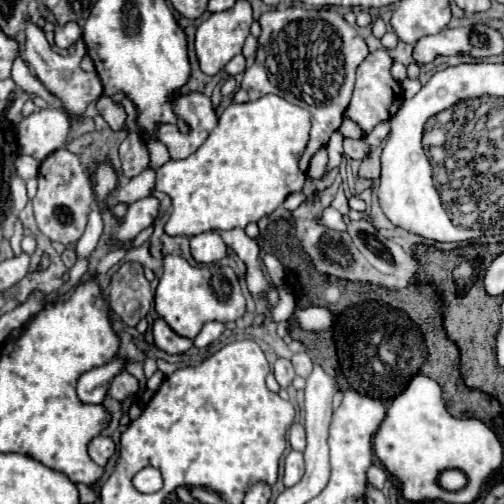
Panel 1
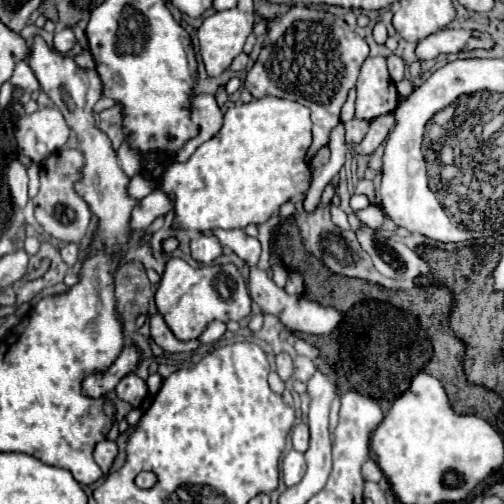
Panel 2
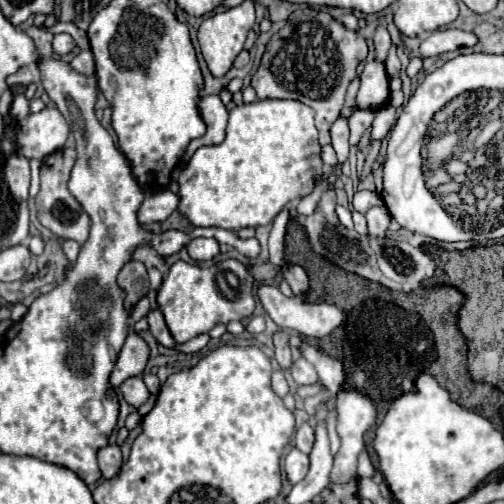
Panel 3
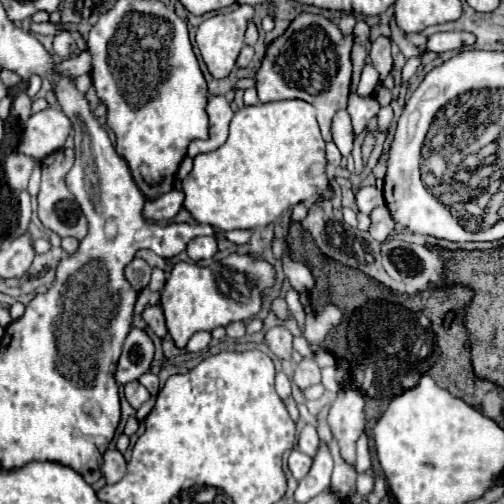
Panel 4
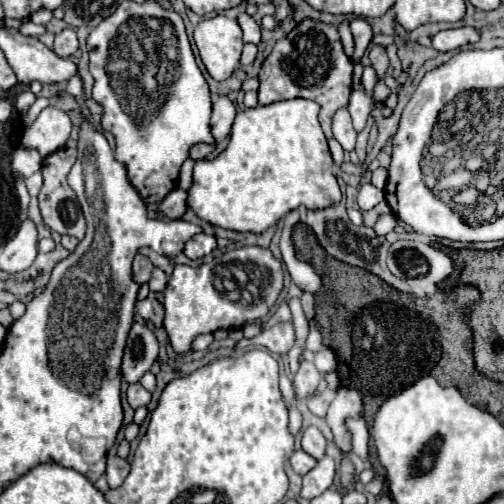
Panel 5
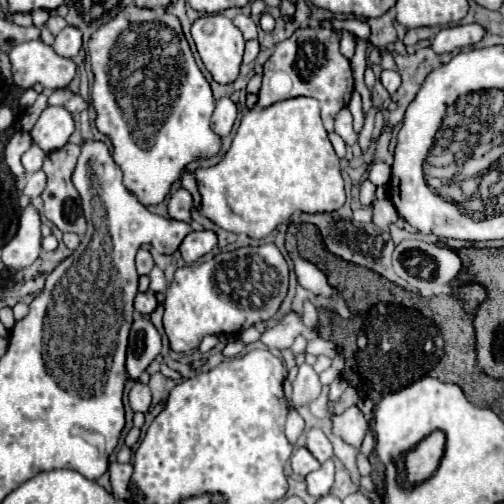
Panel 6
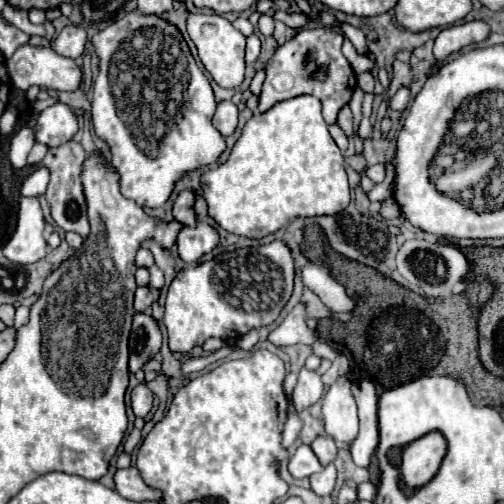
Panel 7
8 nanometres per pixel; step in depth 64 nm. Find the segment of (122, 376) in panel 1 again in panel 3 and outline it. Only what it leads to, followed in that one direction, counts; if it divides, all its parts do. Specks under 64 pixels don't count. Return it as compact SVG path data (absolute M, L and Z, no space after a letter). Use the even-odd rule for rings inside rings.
M132 376L132 378L124 380L124 384L120 384L120 392L122 392L124 400L128 404L132 404L134 408L140 408L148 400L148 388L146 388L142 376Z

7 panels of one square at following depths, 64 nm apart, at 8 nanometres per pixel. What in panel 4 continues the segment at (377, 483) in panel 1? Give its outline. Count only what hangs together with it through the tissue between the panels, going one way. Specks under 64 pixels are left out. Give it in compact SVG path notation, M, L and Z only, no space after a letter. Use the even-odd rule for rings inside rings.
M362 434L358 440L358 460L356 460L356 472L368 472L370 470L370 454L368 454L368 440Z

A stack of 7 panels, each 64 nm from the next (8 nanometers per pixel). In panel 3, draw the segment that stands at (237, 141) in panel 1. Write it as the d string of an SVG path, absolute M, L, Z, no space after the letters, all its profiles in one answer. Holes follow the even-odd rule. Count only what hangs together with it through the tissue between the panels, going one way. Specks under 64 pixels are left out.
M256 100L232 108L224 142L198 148L188 166L172 170L172 180L178 182L178 212L192 226L240 230L270 224L290 200L310 194L320 174L312 108L298 100Z

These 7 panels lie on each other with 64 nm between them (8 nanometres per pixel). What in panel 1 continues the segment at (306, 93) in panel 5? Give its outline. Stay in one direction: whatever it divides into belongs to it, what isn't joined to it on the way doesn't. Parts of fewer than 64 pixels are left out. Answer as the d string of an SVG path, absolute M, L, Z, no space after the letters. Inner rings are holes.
M288 6L284 10L268 10L260 16L260 36L258 36L258 52L254 64L244 72L240 88L248 92L250 100L258 100L266 94L276 94L290 104L306 108L312 114L312 130L310 142L300 158L300 170L306 172L310 158L316 150L324 148L342 124L342 116L350 104L352 90L354 90L354 72L360 62L368 56L366 42L358 36L358 32L338 14L328 8L306 8L306 6Z

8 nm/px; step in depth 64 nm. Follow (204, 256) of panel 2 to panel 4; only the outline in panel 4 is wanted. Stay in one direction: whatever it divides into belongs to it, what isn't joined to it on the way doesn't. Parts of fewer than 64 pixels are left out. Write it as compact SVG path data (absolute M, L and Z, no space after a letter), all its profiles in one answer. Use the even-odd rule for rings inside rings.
M200 236L200 238L194 238L188 248L186 248L188 256L198 262L198 260L208 260L212 258L216 252L218 252L218 244L216 244L216 238L212 236Z

